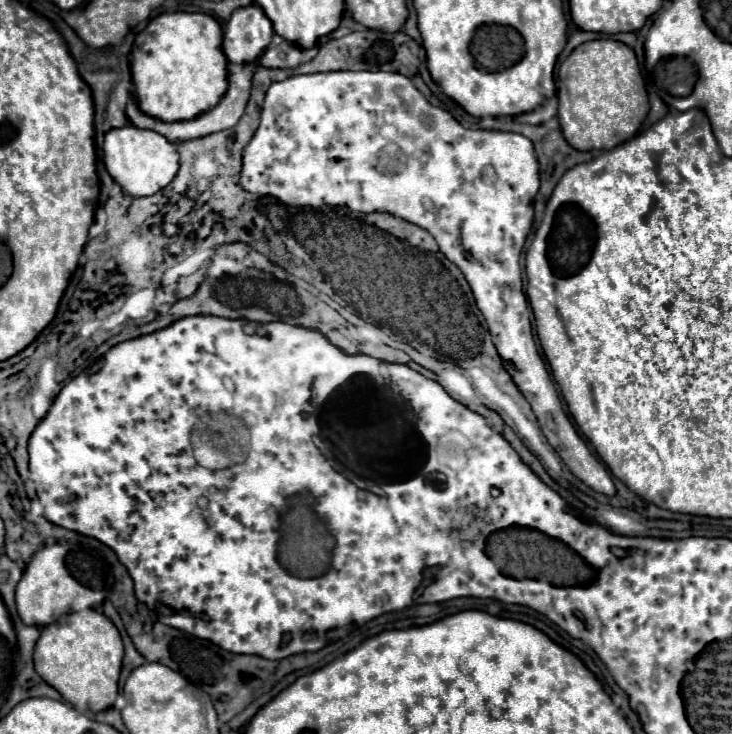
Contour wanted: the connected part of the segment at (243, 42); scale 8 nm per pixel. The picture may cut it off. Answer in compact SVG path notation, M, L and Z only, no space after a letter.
M259 5L235 9L225 25L223 53L231 63L253 63L263 55L274 33Z

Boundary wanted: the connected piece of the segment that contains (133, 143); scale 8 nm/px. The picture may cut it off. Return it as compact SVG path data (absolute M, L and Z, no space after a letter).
M125 125L121 129L111 129L103 143L103 163L109 175L121 185L121 189L133 197L147 197L159 193L167 187L179 171L179 153L173 143L151 129L139 129L135 125Z

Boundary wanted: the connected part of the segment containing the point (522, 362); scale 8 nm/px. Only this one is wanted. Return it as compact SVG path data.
M331 71L331 73L311 73L311 75L297 75L297 77L289 77L281 83L273 83L267 91L263 109L261 109L261 123L259 129L255 131L253 139L249 141L249 145L243 149L243 169L241 169L241 187L255 193L255 195L271 195L277 199L277 203L287 203L291 207L321 207L321 205L347 205L349 209L355 211L387 211L393 215L399 215L401 219L407 219L409 223L415 223L423 229L427 229L441 253L453 261L465 275L479 311L483 313L489 333L493 337L493 343L497 347L497 353L501 355L503 361L513 363L517 371L511 373L513 381L517 383L519 391L525 395L525 399L529 401L533 413L537 415L537 421L541 425L543 435L547 437L549 445L559 453L559 457L563 459L563 463L571 469L571 473L575 477L579 477L585 485L589 485L591 489L605 493L605 495L615 495L615 485L611 481L609 471L605 469L603 463L599 463L595 459L595 455L589 451L589 447L585 445L585 441L577 435L575 427L571 425L571 421L567 419L561 399L555 391L555 385L551 383L551 377L545 369L545 363L541 359L541 355L537 353L535 347L535 339L531 333L531 319L529 319L529 305L527 305L527 297L523 289L523 277L521 277L520 257L523 243L527 239L527 233L531 231L531 223L533 223L533 197L539 189L539 165L535 159L535 151L533 151L533 143L523 137L519 133L511 133L511 131L473 131L473 129L465 129L463 125L459 125L451 113L433 107L411 83L411 79L399 75L399 73L385 73L385 71Z

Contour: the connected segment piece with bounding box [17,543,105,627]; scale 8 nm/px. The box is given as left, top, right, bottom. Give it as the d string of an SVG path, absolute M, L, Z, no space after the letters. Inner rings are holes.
M55 543L51 547L39 549L33 555L33 559L29 561L29 565L23 573L23 579L17 585L17 611L25 625L37 625L37 627L51 625L51 623L55 623L55 619L59 619L65 613L81 611L87 607L97 607L103 603L103 599L105 599L103 591L83 587L69 575L67 567L65 567L67 553L69 553L67 545Z

